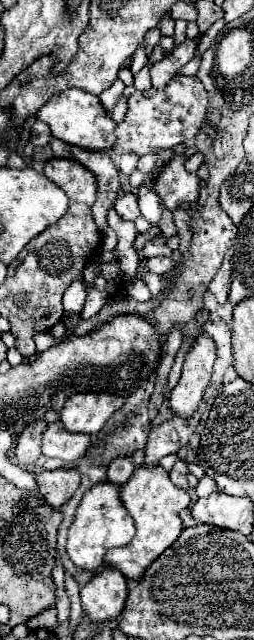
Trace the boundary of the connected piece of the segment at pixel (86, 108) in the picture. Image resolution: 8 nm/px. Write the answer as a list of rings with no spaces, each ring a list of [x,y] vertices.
[[[67,89],[61,95],[49,99],[37,111],[37,119],[51,127],[53,137],[57,137],[69,145],[77,145],[77,147],[83,147],[89,151],[105,151],[113,149],[117,145],[115,121],[105,113],[105,109],[101,107],[101,103],[95,95],[85,93],[81,89]]]

